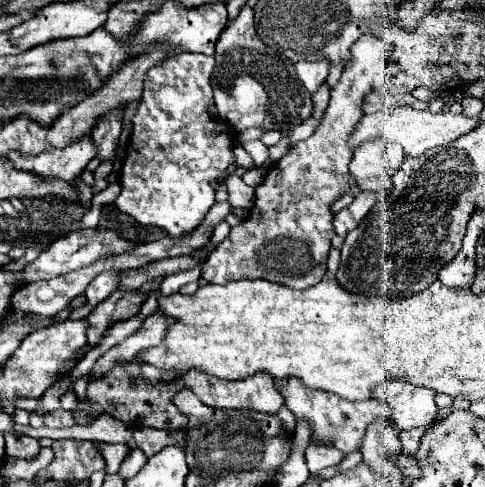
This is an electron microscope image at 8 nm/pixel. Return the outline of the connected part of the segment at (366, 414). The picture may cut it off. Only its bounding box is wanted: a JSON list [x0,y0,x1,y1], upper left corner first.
[276,379,390,455]

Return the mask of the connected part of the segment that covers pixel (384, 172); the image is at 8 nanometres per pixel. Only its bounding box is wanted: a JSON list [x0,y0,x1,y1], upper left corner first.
[350,139,404,191]

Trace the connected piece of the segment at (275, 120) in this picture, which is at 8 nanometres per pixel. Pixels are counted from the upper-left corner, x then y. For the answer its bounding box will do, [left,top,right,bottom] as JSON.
[210,7,312,133]

